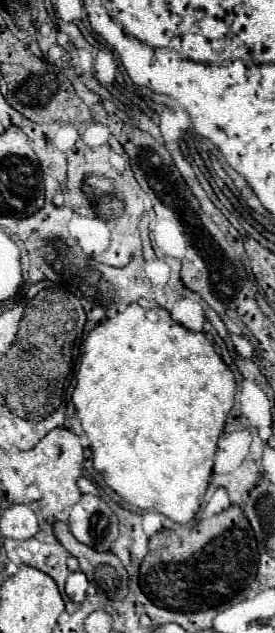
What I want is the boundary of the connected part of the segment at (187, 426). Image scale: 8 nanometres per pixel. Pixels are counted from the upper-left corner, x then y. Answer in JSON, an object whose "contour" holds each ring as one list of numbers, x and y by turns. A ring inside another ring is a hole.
{"contour":[[131,303,131,305,125,307,125,311,121,311,115,317,95,325,91,329,91,333,87,335,83,359,81,359,79,373,77,373,77,387,71,395,71,401,77,409,83,431,91,441,95,469,105,477,107,485,113,487,125,501,133,503,139,509,157,509,159,513,163,513,165,517,169,517,177,523,187,523,195,515,195,511,199,509,199,503,203,501,203,495,205,495,205,489,207,489,207,479,211,475,213,455,215,455,215,449,217,449,217,437,223,431,223,425,225,425,225,419,227,419,229,411,233,409,235,391,237,391,237,383,233,371,225,365,225,361,217,353,215,346,205,339,203,331,195,333,195,331,189,331,189,329,183,329,161,307,145,309,139,303]]}

